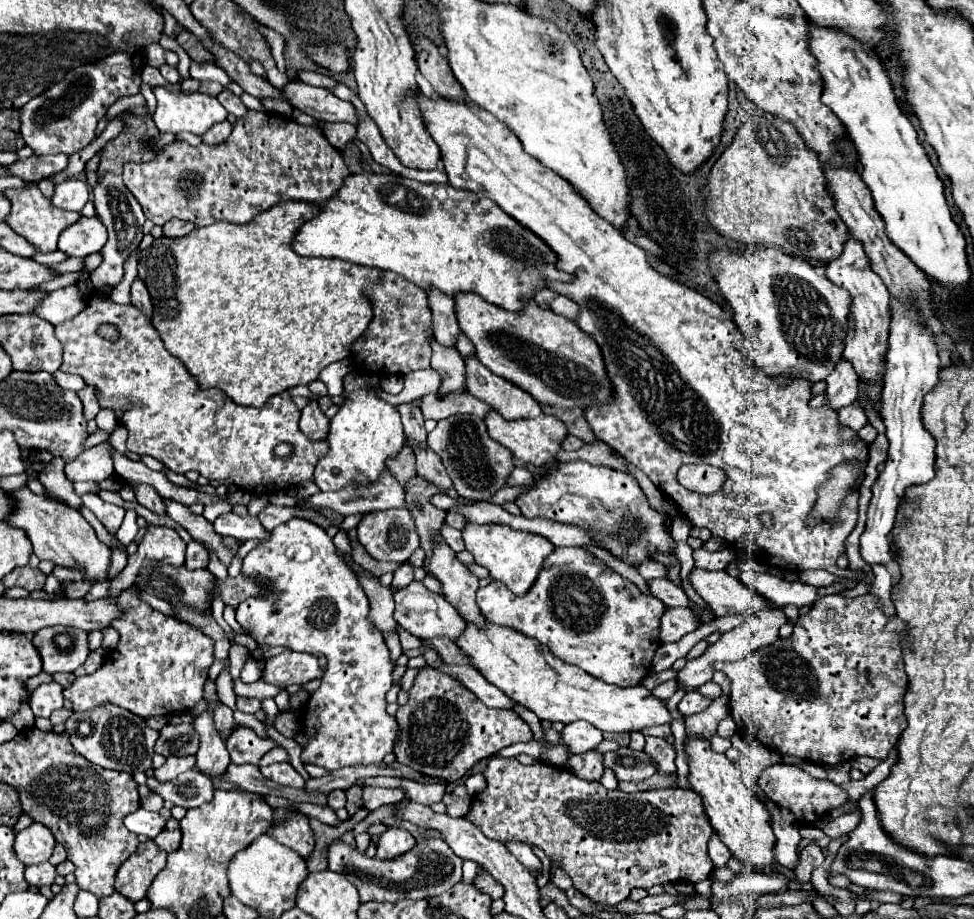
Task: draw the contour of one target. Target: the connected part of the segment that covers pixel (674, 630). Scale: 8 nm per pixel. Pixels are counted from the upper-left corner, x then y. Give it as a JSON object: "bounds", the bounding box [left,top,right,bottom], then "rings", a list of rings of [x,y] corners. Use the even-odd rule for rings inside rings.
{"bounds":[660,609,702,643],"rings":[[[666,609],[666,615],[661,619],[660,642],[674,643],[679,641],[686,633],[696,631],[702,625],[698,615],[692,609]]]}

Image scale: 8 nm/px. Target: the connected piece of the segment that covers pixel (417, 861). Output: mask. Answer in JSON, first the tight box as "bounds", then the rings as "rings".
{"bounds":[328,839,462,903],"rings":[[[426,839],[422,845],[416,845],[414,851],[402,855],[402,859],[392,861],[368,859],[342,841],[334,841],[328,847],[328,869],[346,875],[346,879],[358,887],[362,901],[396,903],[408,897],[412,901],[432,899],[440,897],[462,881],[462,859],[454,855],[454,851],[450,851],[442,839]]]}

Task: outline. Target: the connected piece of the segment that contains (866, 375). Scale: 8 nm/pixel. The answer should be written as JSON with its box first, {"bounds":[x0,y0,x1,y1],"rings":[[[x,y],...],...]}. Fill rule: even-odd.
{"bounds":[826,233,890,403],"rings":[[[848,233],[848,241],[844,243],[844,251],[838,259],[826,265],[826,275],[830,281],[850,293],[850,321],[846,333],[846,349],[844,357],[854,365],[858,377],[866,379],[866,391],[872,403],[880,401],[880,387],[876,387],[878,375],[884,371],[884,355],[886,355],[886,339],[890,327],[890,293],[886,291],[884,281],[870,269],[870,259],[858,239]]]}

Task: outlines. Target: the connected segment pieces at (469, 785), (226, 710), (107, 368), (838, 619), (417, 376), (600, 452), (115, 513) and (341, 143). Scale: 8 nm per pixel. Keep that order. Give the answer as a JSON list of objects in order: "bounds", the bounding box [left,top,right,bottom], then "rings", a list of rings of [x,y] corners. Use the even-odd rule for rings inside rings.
[{"bounds":[465,773,486,797],"rings":[[[482,773],[472,775],[465,782],[467,792],[472,797],[481,793],[486,788],[486,785],[486,780]]]},{"bounds":[214,705,234,741],"rings":[[[222,705],[222,707],[218,707],[218,711],[214,711],[214,721],[216,721],[216,729],[220,731],[220,737],[226,741],[228,739],[228,735],[234,731],[234,715],[232,715],[232,709],[230,707],[226,707],[226,705]]]},{"bounds":[56,295,328,495],"rings":[[[96,295],[86,299],[86,307],[80,315],[76,315],[70,323],[62,323],[56,327],[56,337],[64,345],[64,373],[76,373],[84,377],[86,385],[94,385],[100,389],[100,403],[102,407],[112,407],[116,411],[118,423],[128,429],[128,443],[126,447],[138,455],[152,455],[154,459],[162,461],[174,473],[188,473],[198,471],[202,477],[232,483],[240,489],[258,495],[270,495],[272,491],[284,491],[286,487],[294,487],[302,481],[314,477],[314,467],[318,459],[328,453],[328,439],[312,441],[300,429],[300,409],[292,403],[290,395],[278,393],[270,397],[262,407],[244,407],[236,405],[224,391],[220,389],[202,389],[196,377],[164,347],[158,331],[154,325],[138,311],[134,305],[116,305],[114,301],[98,299]],[[100,323],[114,323],[120,329],[118,341],[102,339],[96,333]],[[288,441],[294,445],[294,455],[284,461],[272,455],[274,445]]]},{"bounds":[716,595,906,765],"rings":[[[826,595],[814,603],[814,607],[806,613],[800,615],[798,621],[794,623],[794,633],[788,639],[776,639],[770,647],[754,651],[754,655],[748,655],[746,659],[738,663],[720,663],[716,669],[724,671],[730,681],[732,681],[732,693],[730,693],[730,709],[732,709],[732,719],[736,721],[738,729],[752,737],[758,739],[762,745],[778,751],[780,755],[794,755],[800,759],[806,759],[810,763],[818,765],[836,765],[842,761],[848,761],[858,755],[868,755],[876,759],[886,759],[890,749],[896,745],[898,737],[902,735],[906,727],[906,717],[904,717],[904,693],[906,693],[906,673],[904,673],[904,661],[902,661],[902,649],[900,649],[900,631],[904,631],[904,623],[898,617],[886,617],[882,609],[878,607],[876,599],[870,595],[862,595],[856,599],[844,599],[840,595]]]},{"bounds":[378,369,438,405],"rings":[[[424,369],[424,371],[414,371],[414,373],[408,373],[404,377],[404,391],[398,393],[396,397],[384,393],[380,387],[378,387],[378,397],[380,399],[386,399],[390,405],[398,405],[398,403],[410,403],[418,397],[424,397],[428,393],[434,393],[438,389],[438,373],[434,369]]]},{"bounds":[556,441,630,471],"rings":[[[596,441],[596,443],[590,443],[590,445],[584,445],[582,449],[578,451],[560,451],[556,455],[558,461],[586,461],[586,463],[592,463],[592,465],[604,465],[604,467],[612,467],[612,469],[618,469],[618,471],[628,471],[626,467],[630,465],[626,461],[624,455],[620,455],[618,451],[614,451],[608,443],[604,441]]]},{"bounds":[82,493,124,535],"rings":[[[88,493],[88,495],[82,495],[82,503],[84,507],[88,507],[100,521],[102,525],[114,535],[124,519],[124,509],[122,507],[116,507],[116,505],[110,505],[110,503],[104,503],[98,495],[94,493]]]},{"bounds":[322,121,357,149],"rings":[[[325,121],[322,130],[329,143],[338,149],[343,149],[357,133],[356,126],[345,122]]]}]

